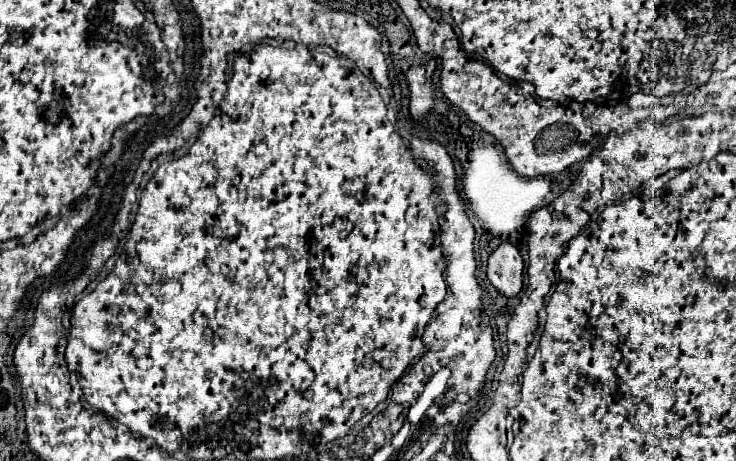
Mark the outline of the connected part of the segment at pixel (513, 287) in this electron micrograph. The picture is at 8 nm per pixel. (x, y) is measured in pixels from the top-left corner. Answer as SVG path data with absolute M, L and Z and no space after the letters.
M506 241L500 243L488 257L486 277L506 297L514 297L522 289L522 269L524 263L518 253L518 247Z

